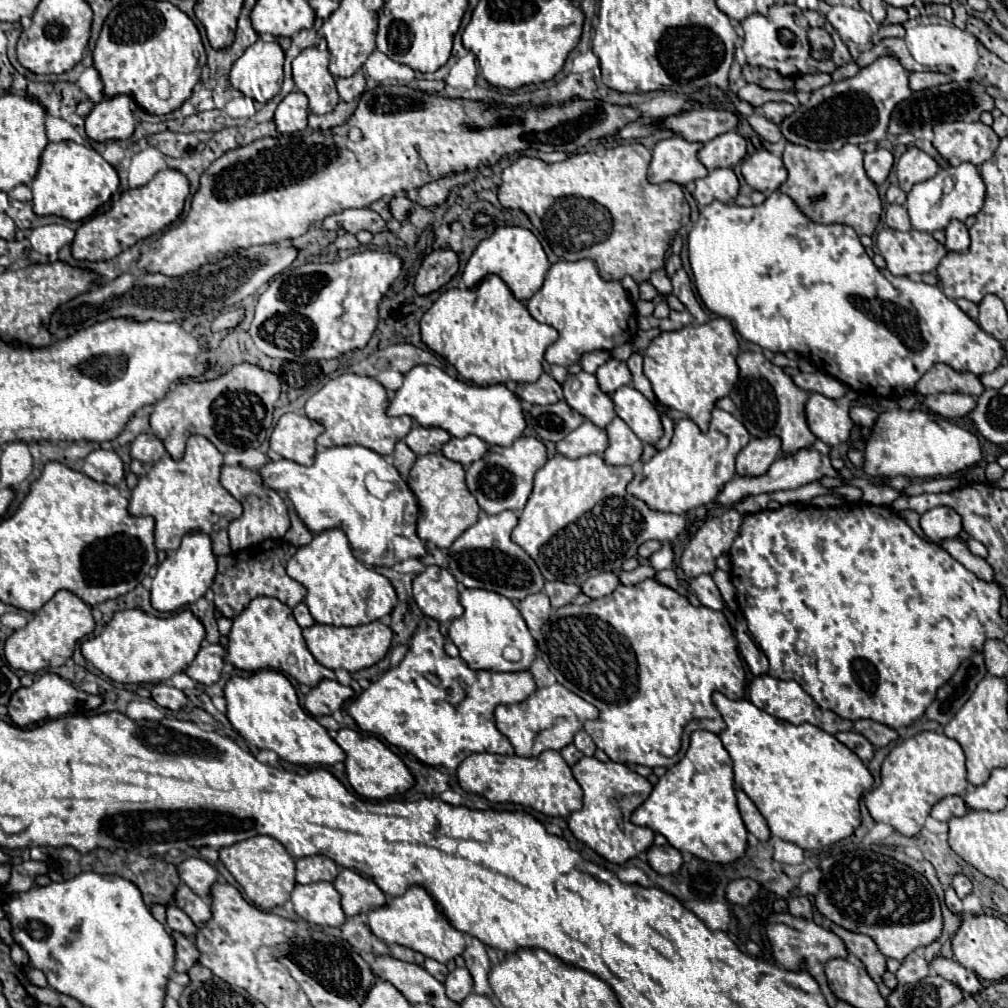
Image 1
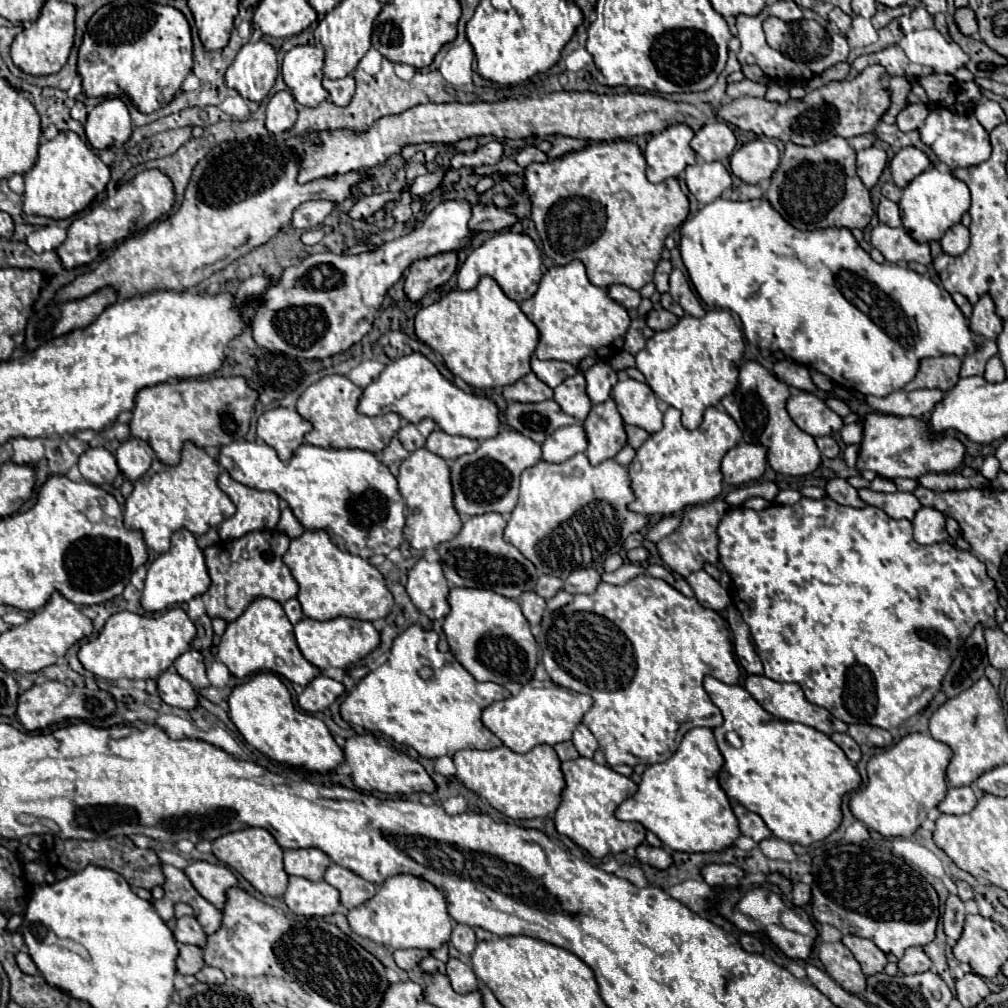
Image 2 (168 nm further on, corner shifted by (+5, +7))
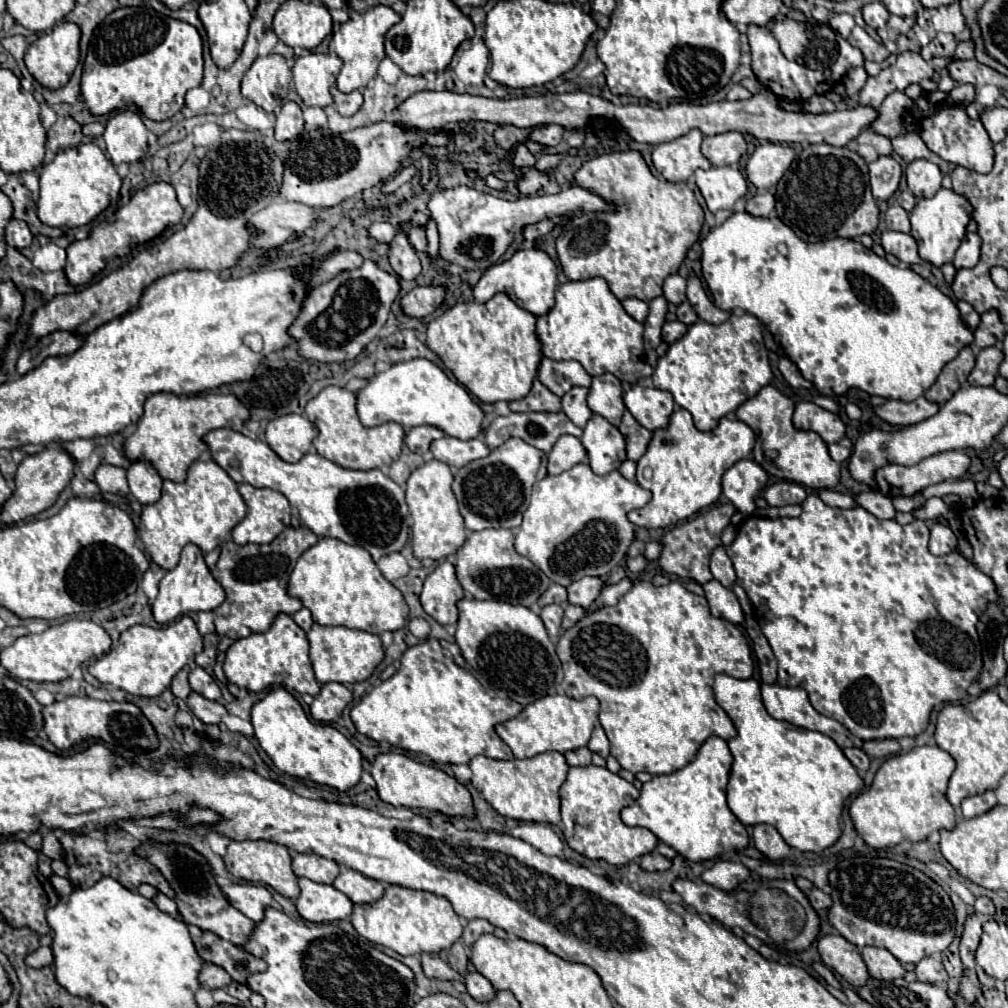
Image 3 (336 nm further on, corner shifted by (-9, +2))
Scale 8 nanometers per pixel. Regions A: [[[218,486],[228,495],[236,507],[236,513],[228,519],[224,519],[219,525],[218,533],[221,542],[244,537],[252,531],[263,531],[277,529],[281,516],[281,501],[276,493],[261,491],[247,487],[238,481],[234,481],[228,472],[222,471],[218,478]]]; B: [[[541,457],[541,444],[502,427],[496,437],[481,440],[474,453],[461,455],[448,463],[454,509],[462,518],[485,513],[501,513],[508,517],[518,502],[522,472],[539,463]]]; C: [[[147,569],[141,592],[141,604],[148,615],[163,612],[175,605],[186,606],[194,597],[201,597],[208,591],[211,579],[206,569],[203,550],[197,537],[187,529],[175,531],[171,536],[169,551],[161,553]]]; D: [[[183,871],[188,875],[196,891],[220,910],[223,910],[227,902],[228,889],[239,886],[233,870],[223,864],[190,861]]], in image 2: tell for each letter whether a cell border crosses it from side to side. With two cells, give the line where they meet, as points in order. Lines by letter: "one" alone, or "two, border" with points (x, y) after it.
A: one
B: one
C: one
D: one

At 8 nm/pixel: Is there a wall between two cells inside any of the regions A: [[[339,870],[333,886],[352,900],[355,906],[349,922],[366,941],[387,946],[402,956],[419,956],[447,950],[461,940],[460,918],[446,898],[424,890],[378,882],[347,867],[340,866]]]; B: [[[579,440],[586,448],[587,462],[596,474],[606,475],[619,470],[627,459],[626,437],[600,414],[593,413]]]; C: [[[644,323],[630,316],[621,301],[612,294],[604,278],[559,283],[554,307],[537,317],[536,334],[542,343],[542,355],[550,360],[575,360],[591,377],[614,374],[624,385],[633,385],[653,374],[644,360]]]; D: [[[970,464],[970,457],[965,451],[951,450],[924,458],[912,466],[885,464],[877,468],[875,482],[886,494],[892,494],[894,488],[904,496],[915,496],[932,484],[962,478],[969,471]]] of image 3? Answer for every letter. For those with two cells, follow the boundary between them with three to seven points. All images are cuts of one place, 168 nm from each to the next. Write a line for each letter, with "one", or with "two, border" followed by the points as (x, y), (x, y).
A: two, border (385, 883), (380, 897), (370, 903), (355, 905)
B: one
C: one
D: one

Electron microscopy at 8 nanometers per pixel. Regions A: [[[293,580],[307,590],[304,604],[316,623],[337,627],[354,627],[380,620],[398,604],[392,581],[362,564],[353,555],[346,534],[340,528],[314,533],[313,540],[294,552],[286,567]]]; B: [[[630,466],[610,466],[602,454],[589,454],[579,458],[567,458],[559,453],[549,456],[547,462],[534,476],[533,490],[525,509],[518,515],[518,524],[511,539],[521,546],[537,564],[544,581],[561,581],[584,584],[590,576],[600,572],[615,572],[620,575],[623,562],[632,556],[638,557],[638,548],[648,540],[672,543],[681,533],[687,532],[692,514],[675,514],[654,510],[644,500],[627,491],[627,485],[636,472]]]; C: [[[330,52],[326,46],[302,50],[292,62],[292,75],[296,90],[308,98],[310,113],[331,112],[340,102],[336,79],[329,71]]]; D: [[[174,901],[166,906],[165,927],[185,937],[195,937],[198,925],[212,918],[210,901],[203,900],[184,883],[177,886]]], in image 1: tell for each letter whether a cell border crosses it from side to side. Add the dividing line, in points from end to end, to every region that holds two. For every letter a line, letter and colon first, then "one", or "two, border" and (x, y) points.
A: one
B: one
C: one
D: two, border (174, 900), (175, 904), (197, 925)

